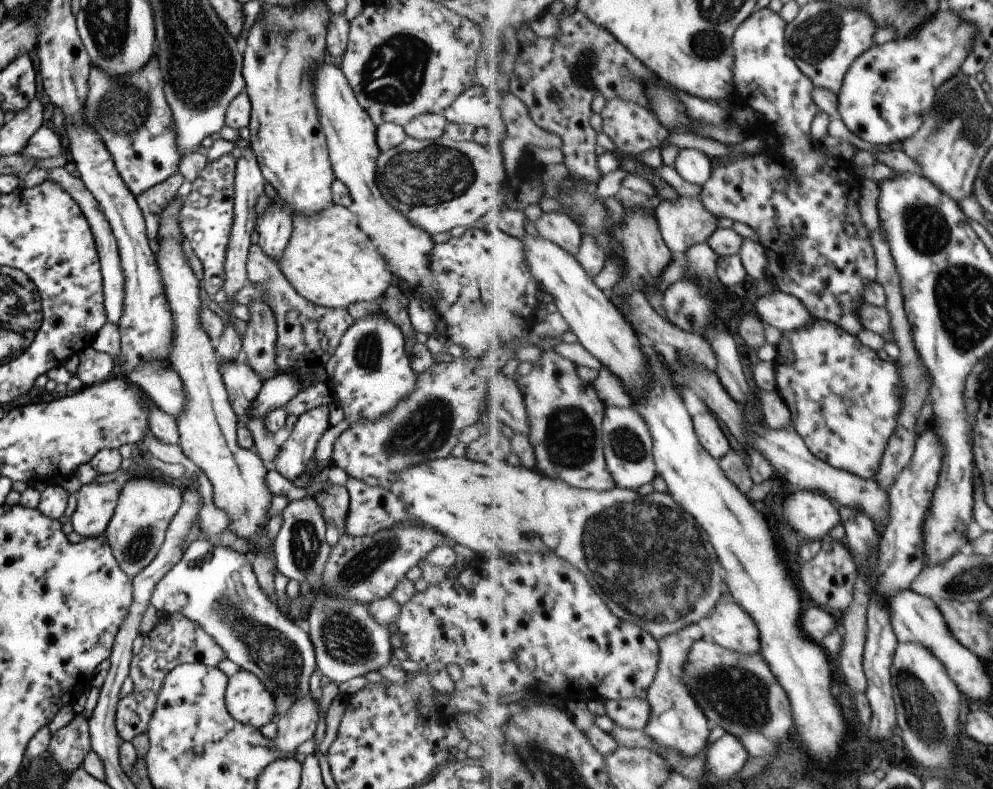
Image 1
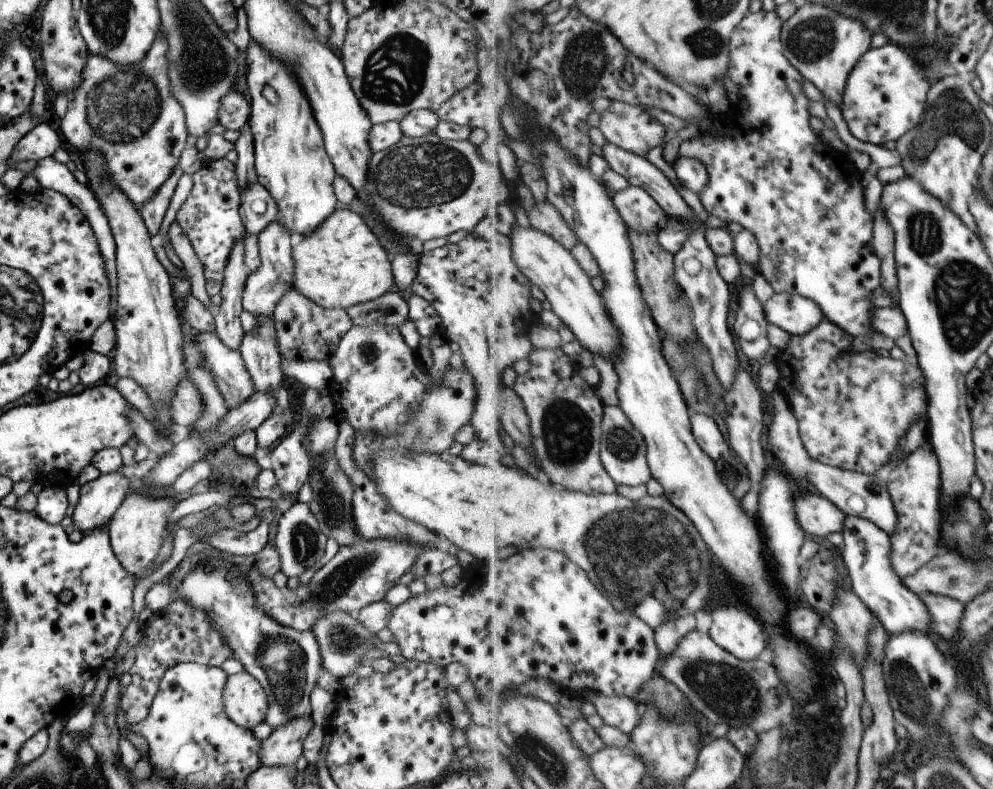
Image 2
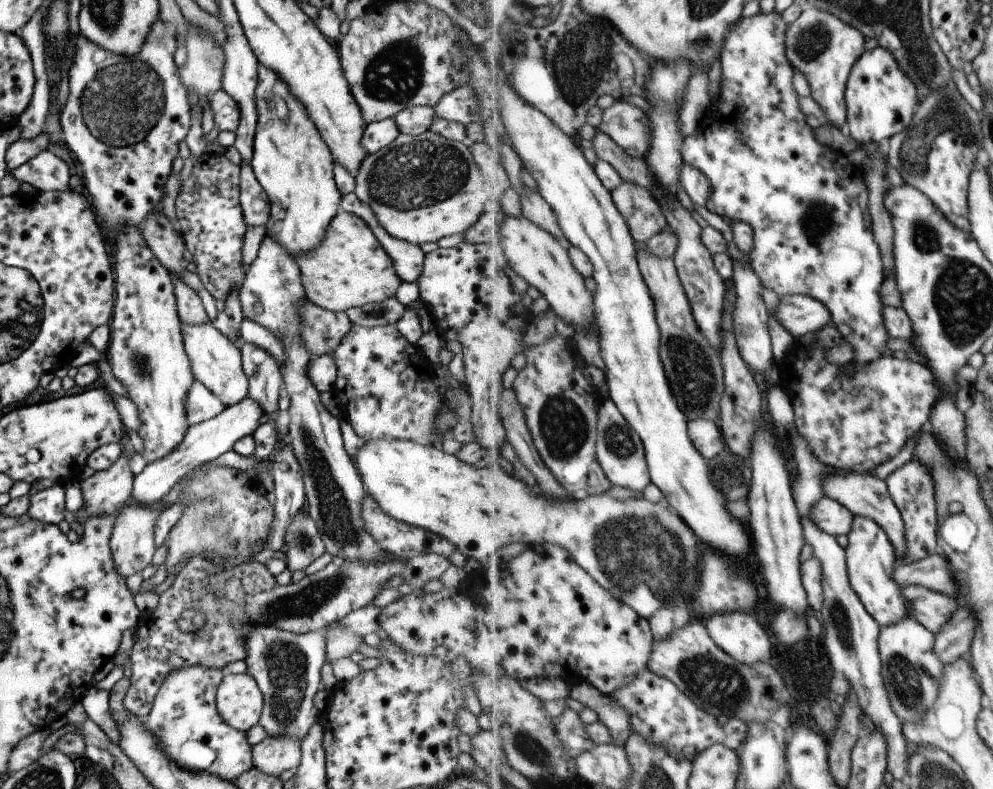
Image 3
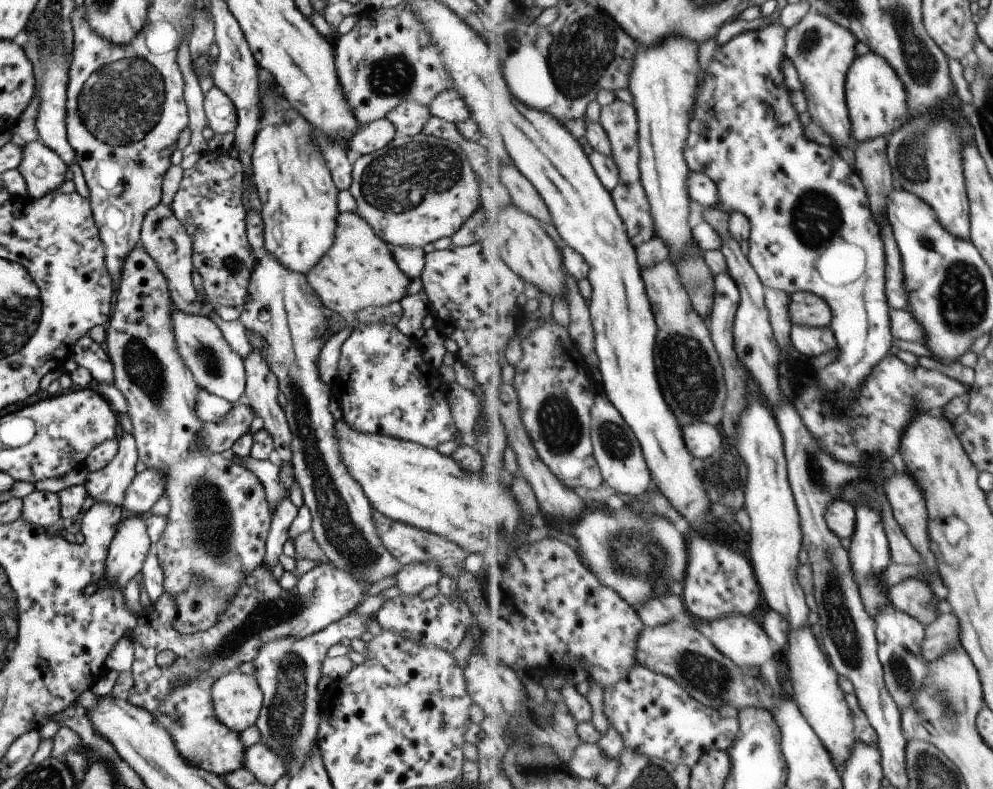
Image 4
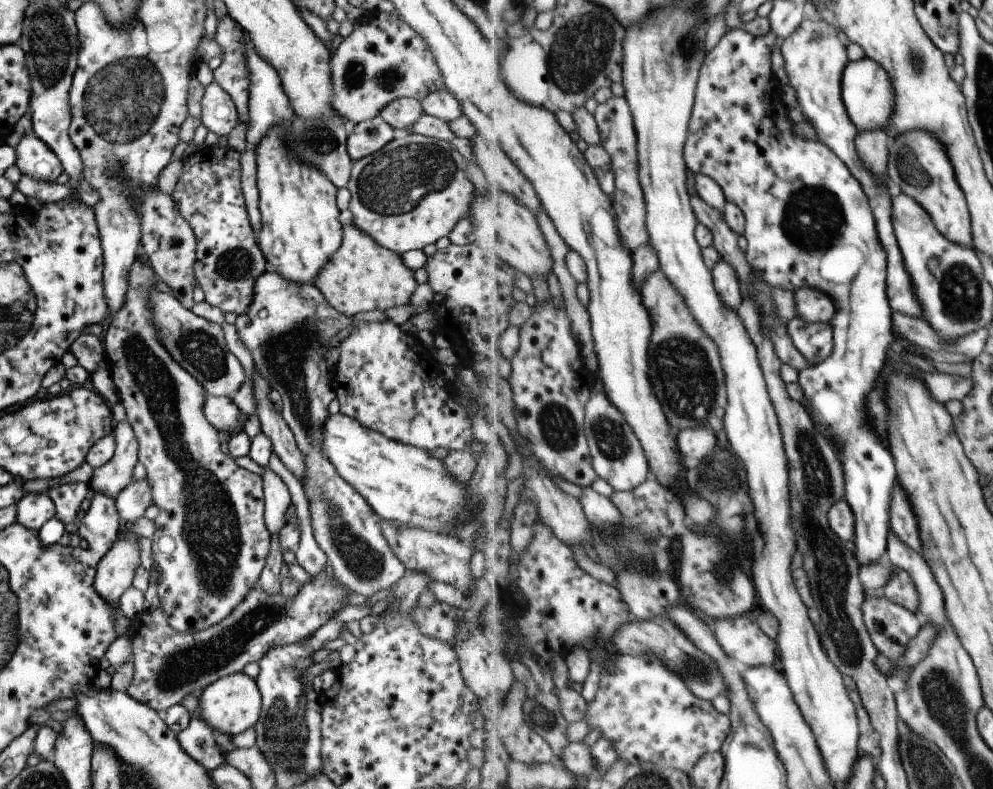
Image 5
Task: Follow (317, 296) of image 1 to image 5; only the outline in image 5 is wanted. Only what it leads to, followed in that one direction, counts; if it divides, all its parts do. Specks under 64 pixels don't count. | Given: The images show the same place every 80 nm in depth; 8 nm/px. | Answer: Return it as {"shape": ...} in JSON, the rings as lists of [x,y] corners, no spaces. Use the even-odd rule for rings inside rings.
{"shape":[[[350,223],[342,228],[341,246],[333,254],[333,258],[327,260],[321,272],[317,272],[316,279],[312,282],[321,292],[321,296],[327,300],[327,304],[339,314],[349,317],[372,310],[385,311],[393,306],[409,304],[417,283],[414,271],[409,270],[401,262],[401,256],[381,248],[365,232],[359,232],[355,224]]]}

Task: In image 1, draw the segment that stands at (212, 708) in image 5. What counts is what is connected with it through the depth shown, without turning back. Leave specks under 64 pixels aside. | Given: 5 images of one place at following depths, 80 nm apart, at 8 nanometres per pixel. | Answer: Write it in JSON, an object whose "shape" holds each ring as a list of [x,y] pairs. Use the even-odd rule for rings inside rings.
{"shape":[[[243,669],[228,677],[224,705],[235,722],[253,728],[277,718],[271,694],[252,672]]]}

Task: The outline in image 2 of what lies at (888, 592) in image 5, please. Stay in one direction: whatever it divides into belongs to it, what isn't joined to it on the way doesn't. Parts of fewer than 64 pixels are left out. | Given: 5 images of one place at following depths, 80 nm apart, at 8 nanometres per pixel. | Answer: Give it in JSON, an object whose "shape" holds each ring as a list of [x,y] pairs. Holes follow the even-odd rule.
{"shape":[[[919,594],[919,598],[927,604],[933,616],[932,634],[947,641],[957,638],[967,606],[959,600],[947,596],[935,596],[935,594]]]}

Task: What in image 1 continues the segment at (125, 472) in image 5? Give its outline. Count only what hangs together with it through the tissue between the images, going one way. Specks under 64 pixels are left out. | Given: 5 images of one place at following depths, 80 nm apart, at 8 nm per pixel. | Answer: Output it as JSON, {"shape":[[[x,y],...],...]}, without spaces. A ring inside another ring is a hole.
{"shape":[[[122,480],[98,484],[81,484],[75,492],[76,506],[69,517],[72,531],[81,538],[90,539],[102,535],[113,514]]]}

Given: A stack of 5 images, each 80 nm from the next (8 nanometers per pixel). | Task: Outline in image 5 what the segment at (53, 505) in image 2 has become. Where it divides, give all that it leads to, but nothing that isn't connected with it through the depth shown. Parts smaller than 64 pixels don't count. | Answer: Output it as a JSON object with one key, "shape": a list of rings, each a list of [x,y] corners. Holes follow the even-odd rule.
{"shape":[[[44,490],[40,493],[27,493],[15,504],[14,522],[27,530],[38,531],[54,515],[53,504]]]}

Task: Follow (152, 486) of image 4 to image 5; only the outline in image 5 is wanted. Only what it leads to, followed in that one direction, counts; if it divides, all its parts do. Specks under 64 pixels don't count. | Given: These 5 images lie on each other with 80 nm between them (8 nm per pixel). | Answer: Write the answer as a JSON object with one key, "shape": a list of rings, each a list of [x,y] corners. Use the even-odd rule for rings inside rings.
{"shape":[[[147,480],[130,482],[130,484],[114,499],[114,506],[122,526],[131,524],[143,517],[145,509],[151,505],[151,492]]]}

